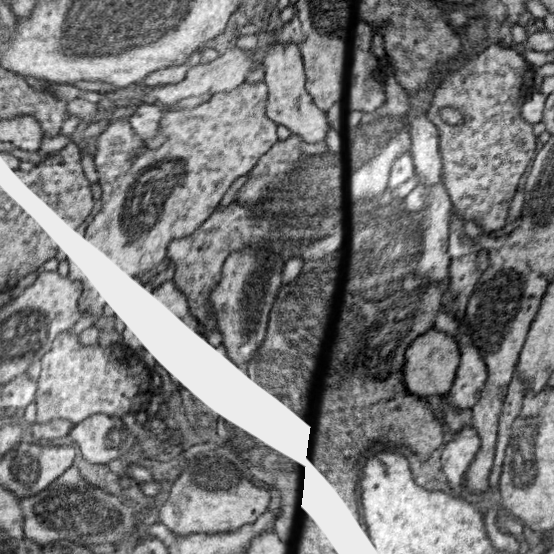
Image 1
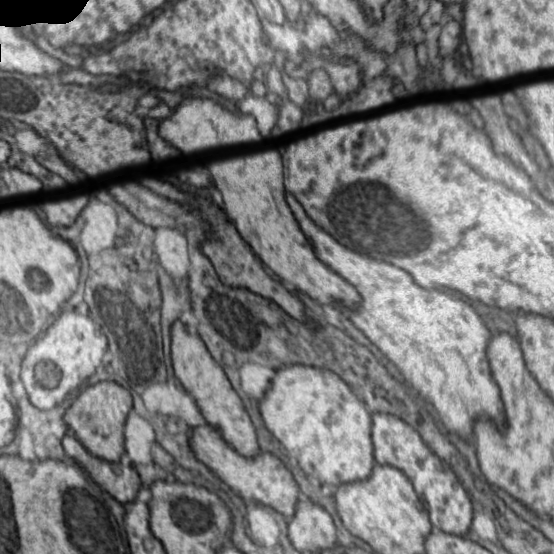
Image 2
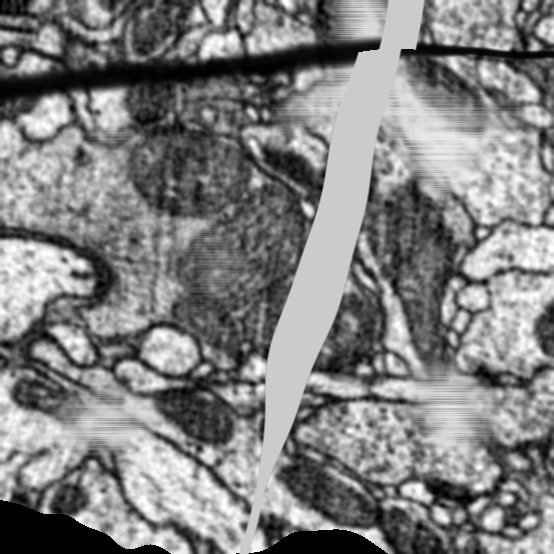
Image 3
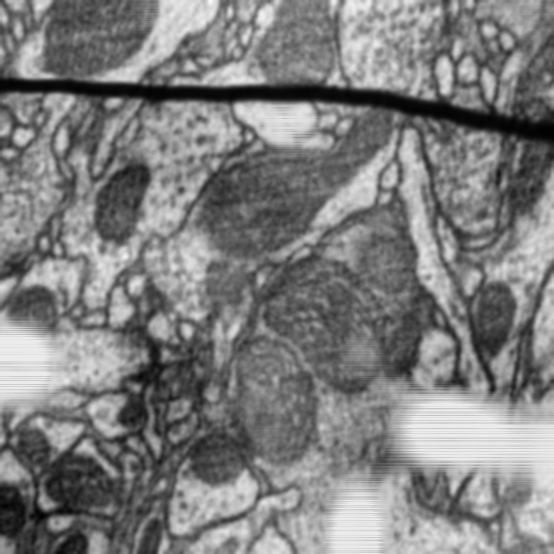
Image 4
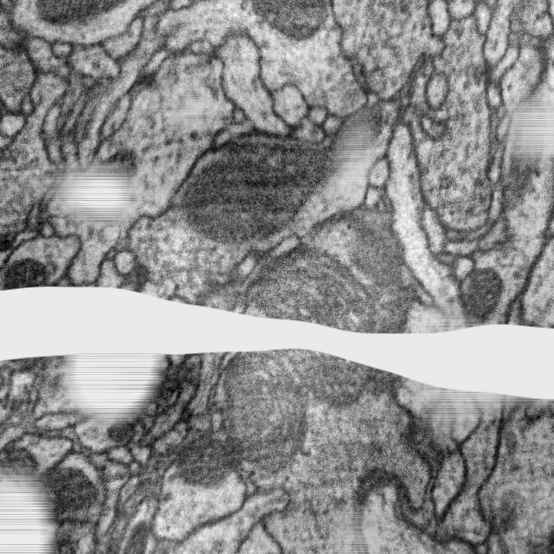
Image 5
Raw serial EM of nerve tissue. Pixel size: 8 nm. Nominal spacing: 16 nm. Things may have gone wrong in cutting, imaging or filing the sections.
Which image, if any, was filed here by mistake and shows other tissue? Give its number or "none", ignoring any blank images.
2

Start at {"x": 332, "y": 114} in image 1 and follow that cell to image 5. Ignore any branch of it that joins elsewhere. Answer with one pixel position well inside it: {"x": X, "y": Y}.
{"x": 290, "y": 105}

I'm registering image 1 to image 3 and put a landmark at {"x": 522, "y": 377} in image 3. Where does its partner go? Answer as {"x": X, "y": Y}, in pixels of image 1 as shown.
{"x": 369, "y": 34}

